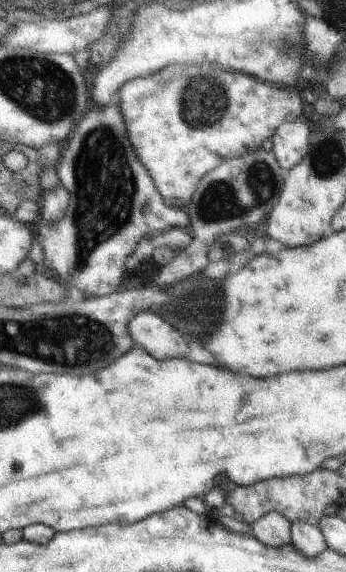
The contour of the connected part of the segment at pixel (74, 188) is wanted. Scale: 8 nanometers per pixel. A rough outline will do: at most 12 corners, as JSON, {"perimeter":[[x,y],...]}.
{"perimeter":[[90,107],[62,148],[70,201],[38,221],[72,298],[113,294],[143,237],[190,228],[129,141]]}

